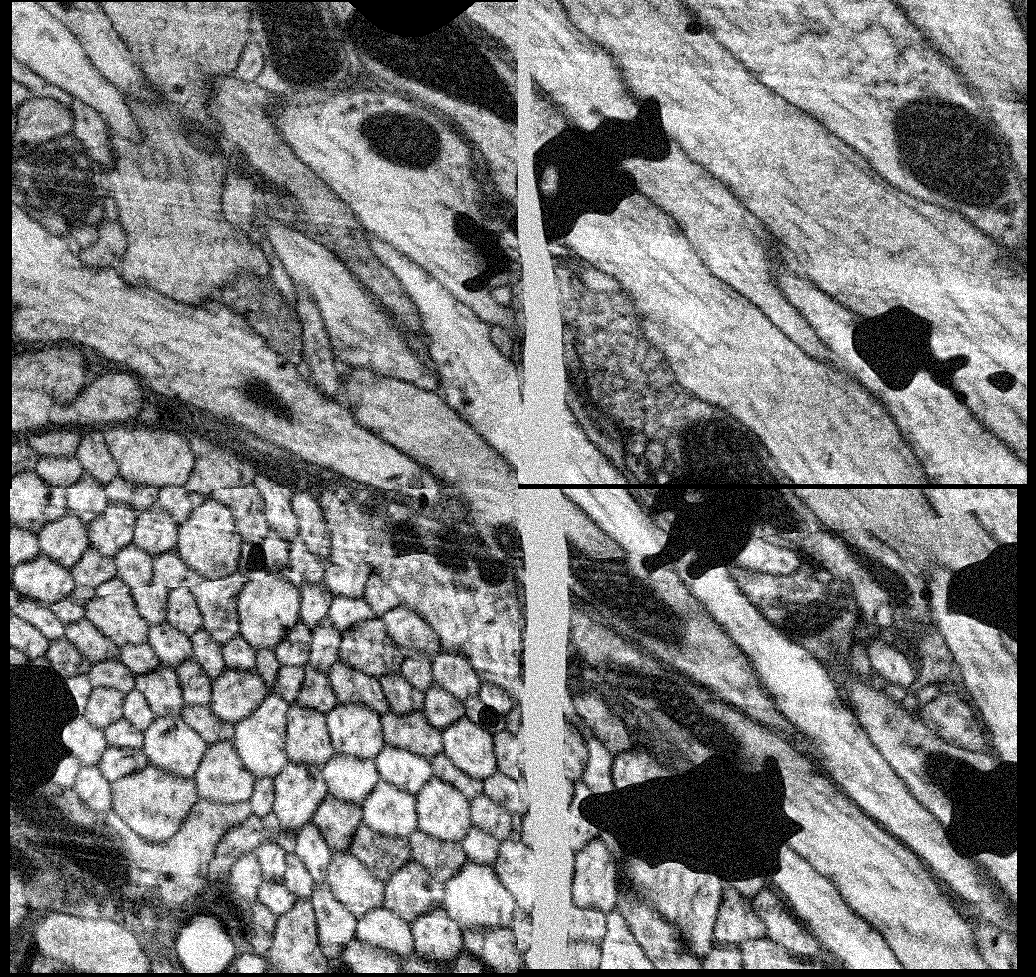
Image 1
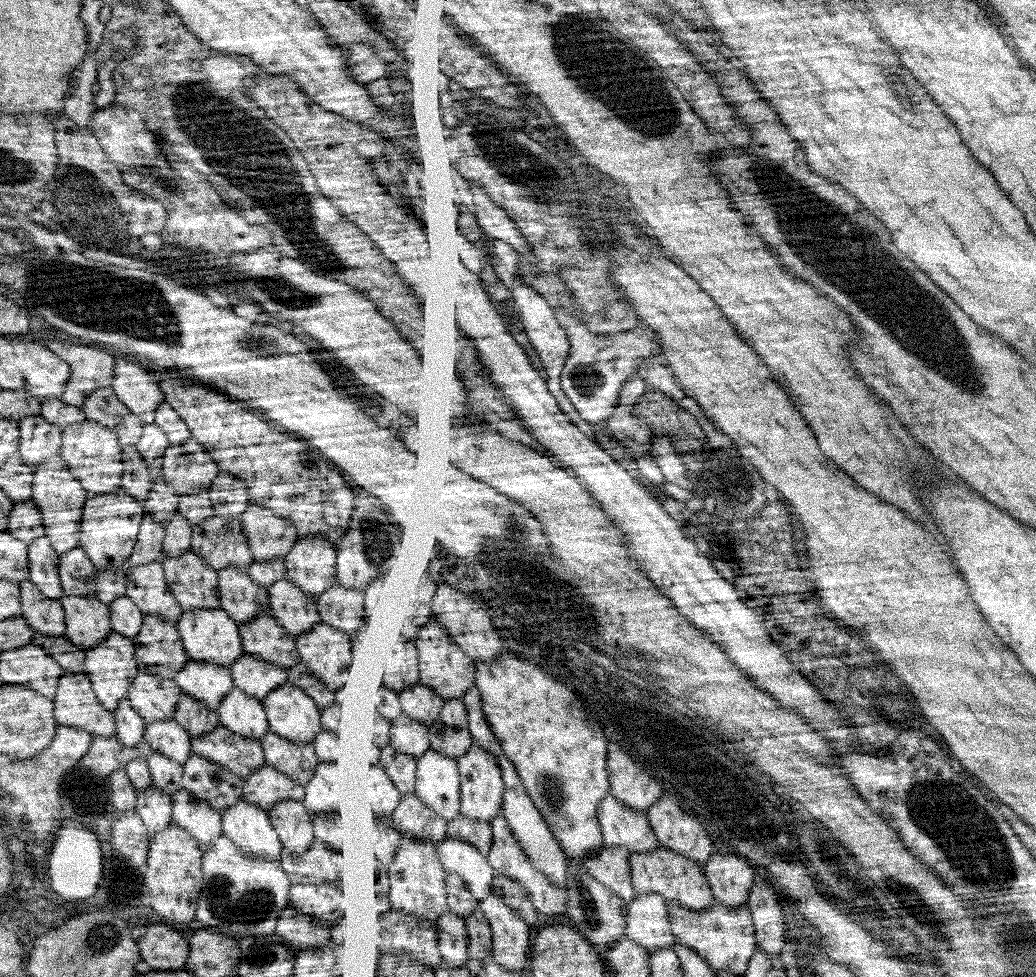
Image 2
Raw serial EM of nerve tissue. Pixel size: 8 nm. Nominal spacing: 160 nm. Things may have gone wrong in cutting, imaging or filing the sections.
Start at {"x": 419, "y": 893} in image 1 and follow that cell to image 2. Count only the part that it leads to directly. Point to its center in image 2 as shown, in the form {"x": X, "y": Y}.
{"x": 263, "y": 790}

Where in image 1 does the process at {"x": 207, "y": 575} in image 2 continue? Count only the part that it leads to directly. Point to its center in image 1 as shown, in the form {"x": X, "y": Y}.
{"x": 353, "y": 687}

